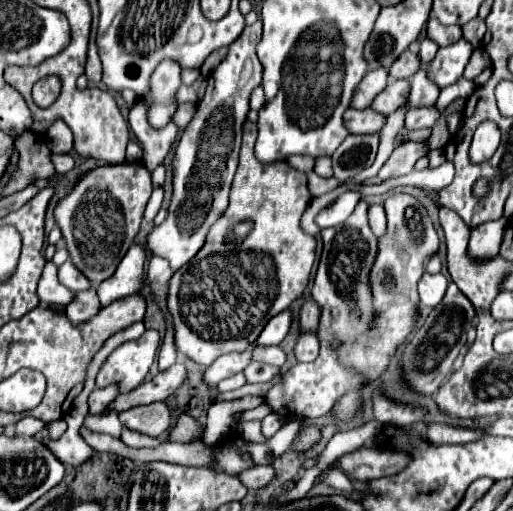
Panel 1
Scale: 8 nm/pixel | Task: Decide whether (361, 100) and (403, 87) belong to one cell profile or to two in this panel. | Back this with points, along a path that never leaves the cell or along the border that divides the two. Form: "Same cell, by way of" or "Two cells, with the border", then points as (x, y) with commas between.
Two cells, with the border (369, 108), (369, 106), (372, 104), (372, 101), (374, 101), (374, 99), (388, 86), (390, 79)

